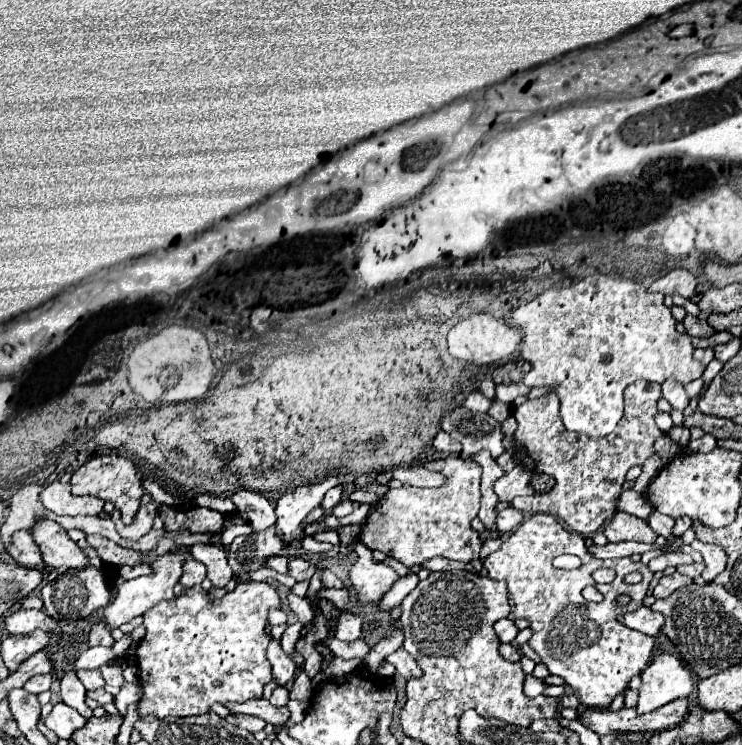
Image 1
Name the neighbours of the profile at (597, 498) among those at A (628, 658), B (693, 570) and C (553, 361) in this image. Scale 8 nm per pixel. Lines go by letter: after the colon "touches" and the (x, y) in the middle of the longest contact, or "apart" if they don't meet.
A: touches (559, 521)
B: apart
C: touches (618, 421)

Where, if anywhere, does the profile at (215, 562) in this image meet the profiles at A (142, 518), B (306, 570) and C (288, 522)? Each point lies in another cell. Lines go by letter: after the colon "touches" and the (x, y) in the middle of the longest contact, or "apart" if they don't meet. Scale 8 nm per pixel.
A: apart
B: apart
C: apart

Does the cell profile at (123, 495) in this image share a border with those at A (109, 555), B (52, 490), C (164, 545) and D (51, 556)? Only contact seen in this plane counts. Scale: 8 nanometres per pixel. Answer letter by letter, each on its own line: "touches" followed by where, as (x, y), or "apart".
A: apart
B: touches (84, 495)
C: apart
D: apart

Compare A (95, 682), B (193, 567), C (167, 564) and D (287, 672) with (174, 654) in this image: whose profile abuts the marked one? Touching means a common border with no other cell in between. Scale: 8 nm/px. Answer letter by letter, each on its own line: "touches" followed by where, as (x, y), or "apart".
A: apart
B: touches (189, 586)
C: touches (163, 600)
D: touches (267, 658)

